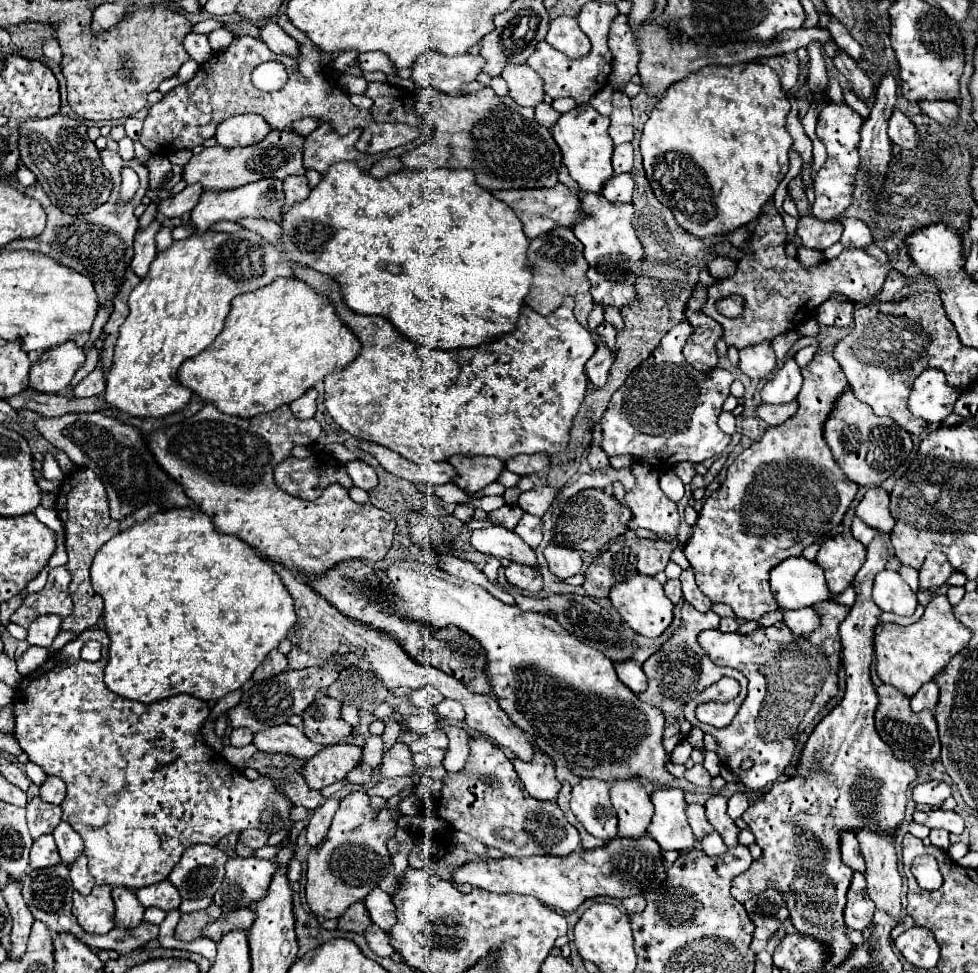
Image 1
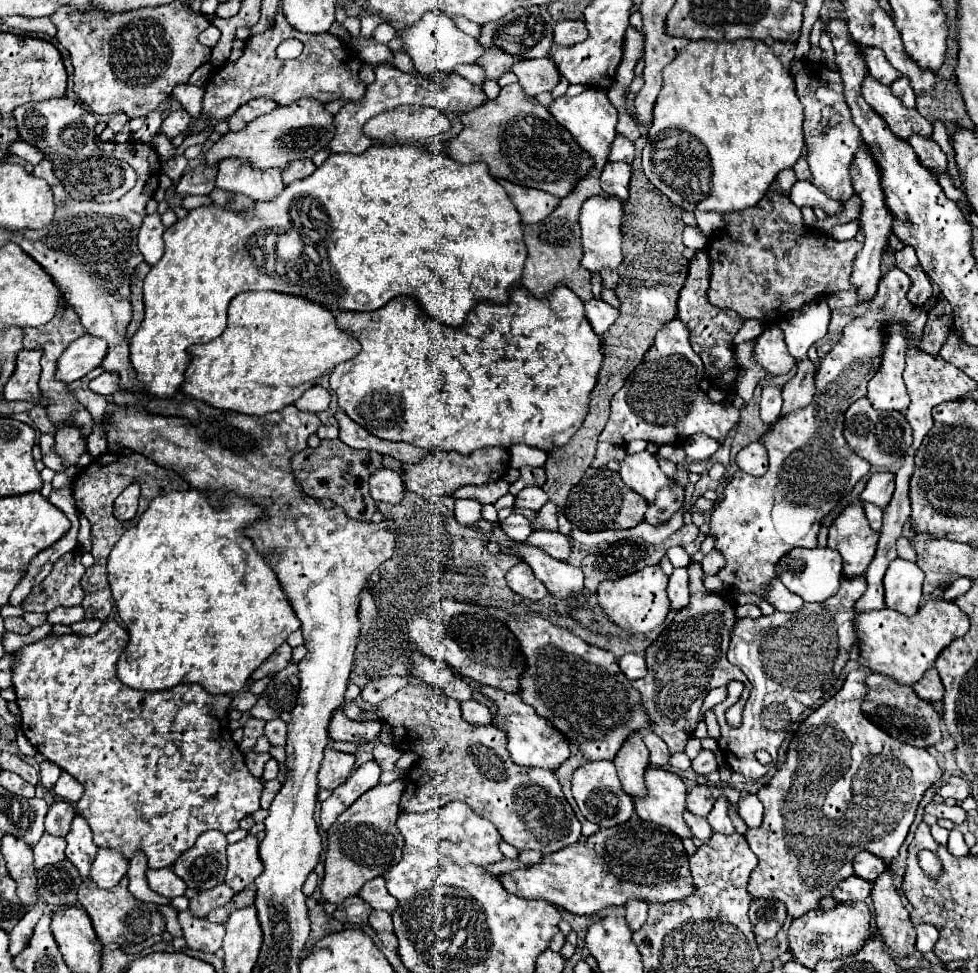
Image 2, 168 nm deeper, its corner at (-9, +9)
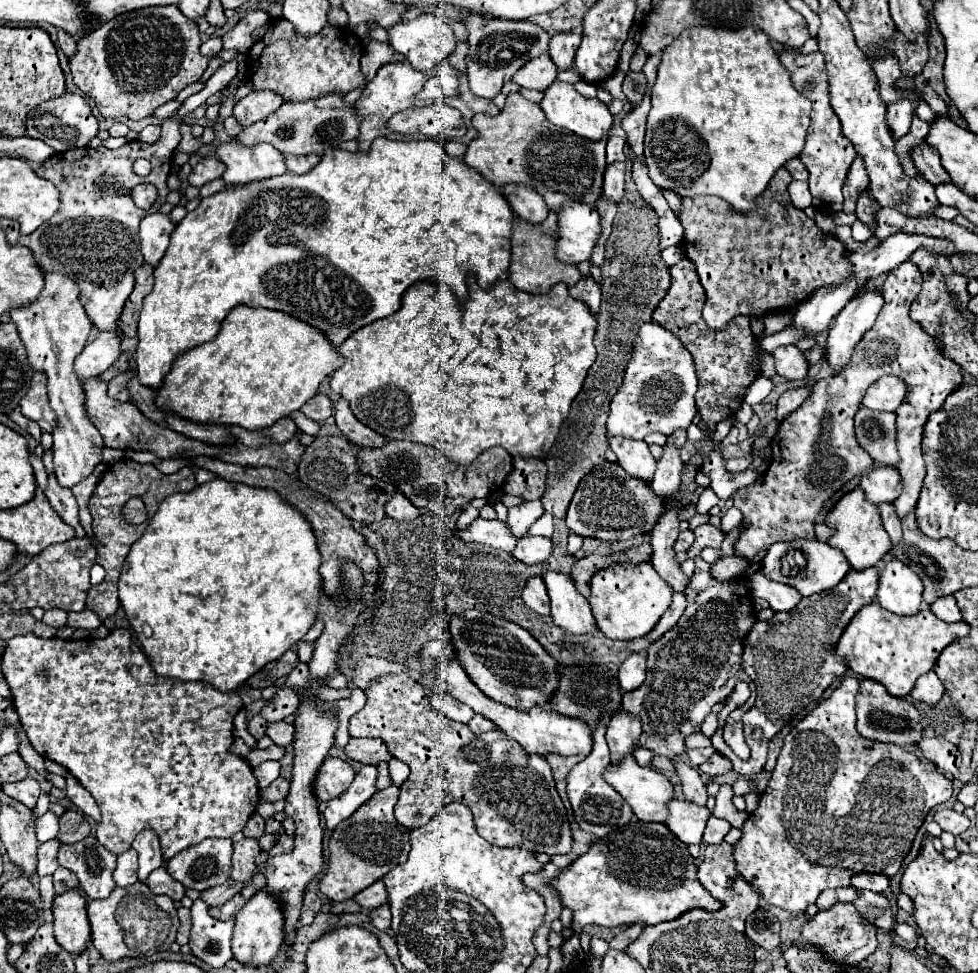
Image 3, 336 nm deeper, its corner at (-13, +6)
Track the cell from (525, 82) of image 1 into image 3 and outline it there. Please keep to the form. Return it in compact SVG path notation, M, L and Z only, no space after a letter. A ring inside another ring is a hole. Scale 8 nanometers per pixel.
M540 55L540 57L528 61L526 65L522 65L514 73L512 81L524 89L542 91L542 89L546 89L546 85L550 85L556 79L556 75L558 75L558 71L554 69L554 63L550 61L550 57Z

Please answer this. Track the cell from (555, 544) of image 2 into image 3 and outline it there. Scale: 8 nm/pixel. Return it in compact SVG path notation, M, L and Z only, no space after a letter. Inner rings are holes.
M532 535L520 537L512 551L512 555L526 565L538 565L546 561L550 553L552 553L552 541L546 537L532 537Z

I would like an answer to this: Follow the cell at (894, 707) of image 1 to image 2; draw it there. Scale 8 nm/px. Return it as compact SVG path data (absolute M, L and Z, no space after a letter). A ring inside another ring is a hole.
M872 672L866 678L870 690L868 690L868 698L862 704L862 708L866 710L866 716L880 726L882 730L886 730L890 736L918 746L918 748L930 748L936 742L940 742L942 738L942 730L940 730L940 714L934 710L934 706L922 698L918 698L918 694L912 690L912 686L902 686L898 684L894 678L888 678L884 674L876 674Z

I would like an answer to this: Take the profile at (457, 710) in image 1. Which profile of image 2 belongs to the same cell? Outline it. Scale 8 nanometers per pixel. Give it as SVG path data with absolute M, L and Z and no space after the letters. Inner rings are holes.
M466 700L462 702L462 716L472 722L472 724L488 724L492 718L490 718L490 710L474 700Z

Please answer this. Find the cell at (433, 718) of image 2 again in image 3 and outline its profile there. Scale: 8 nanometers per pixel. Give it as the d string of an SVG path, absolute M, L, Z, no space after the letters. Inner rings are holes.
M408 673L398 675L380 675L376 677L370 687L364 691L368 701L364 711L350 719L350 737L378 737L388 745L392 757L404 761L410 767L410 777L400 785L400 799L396 803L396 819L408 827L416 829L426 825L432 815L448 805L448 803L462 803L474 815L474 827L478 835L484 837L488 843L498 847L512 847L520 845L524 849L534 849L536 853L548 855L564 855L572 849L572 833L566 819L564 805L556 793L556 785L550 773L550 765L542 755L528 755L522 745L510 739L502 731L488 731L488 733L472 733L468 725L450 721L444 713L438 713L418 681L412 681Z

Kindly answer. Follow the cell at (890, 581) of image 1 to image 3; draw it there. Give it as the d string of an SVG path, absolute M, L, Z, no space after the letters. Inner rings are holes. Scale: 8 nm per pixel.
M892 559L880 571L876 595L884 609L896 615L916 615L922 603L922 581L908 565Z

